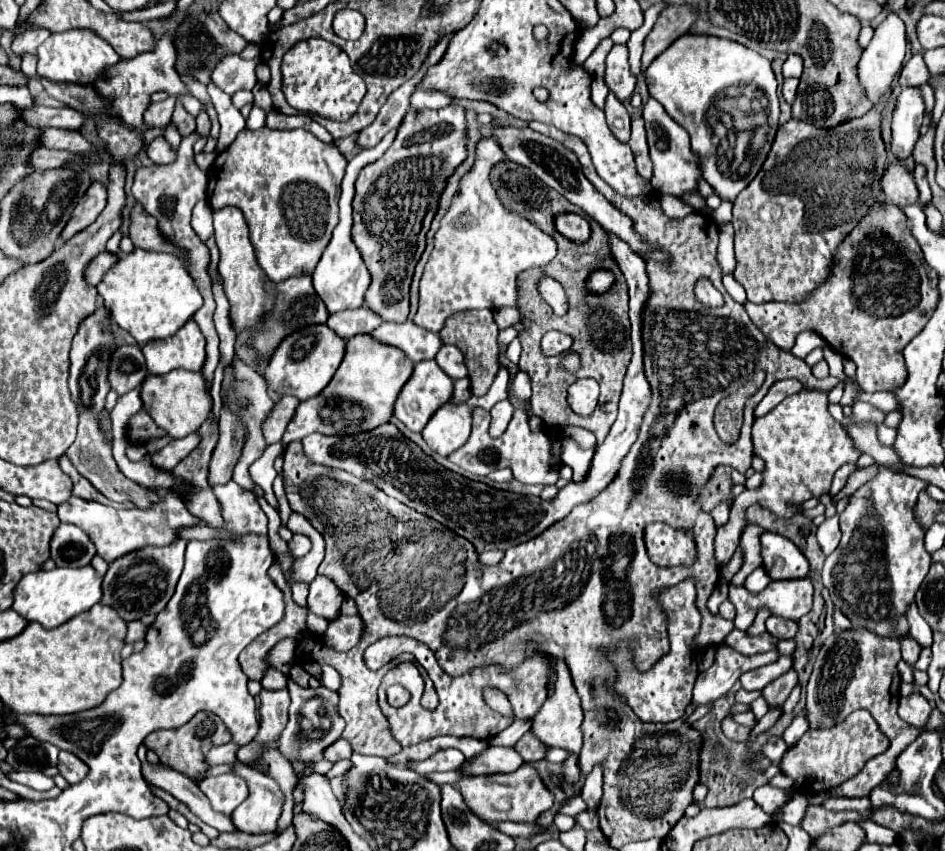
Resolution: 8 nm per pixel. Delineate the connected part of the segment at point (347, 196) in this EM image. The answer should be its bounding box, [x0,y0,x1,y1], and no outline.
[313,130,397,312]

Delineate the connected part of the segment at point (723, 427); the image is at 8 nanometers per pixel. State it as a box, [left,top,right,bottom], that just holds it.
[715,372,765,444]

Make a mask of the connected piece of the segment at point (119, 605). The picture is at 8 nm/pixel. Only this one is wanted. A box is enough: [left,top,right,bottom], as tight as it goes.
[101,540,187,622]

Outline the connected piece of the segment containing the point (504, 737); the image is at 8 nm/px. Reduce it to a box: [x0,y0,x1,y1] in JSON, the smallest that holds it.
[489,720,531,746]

